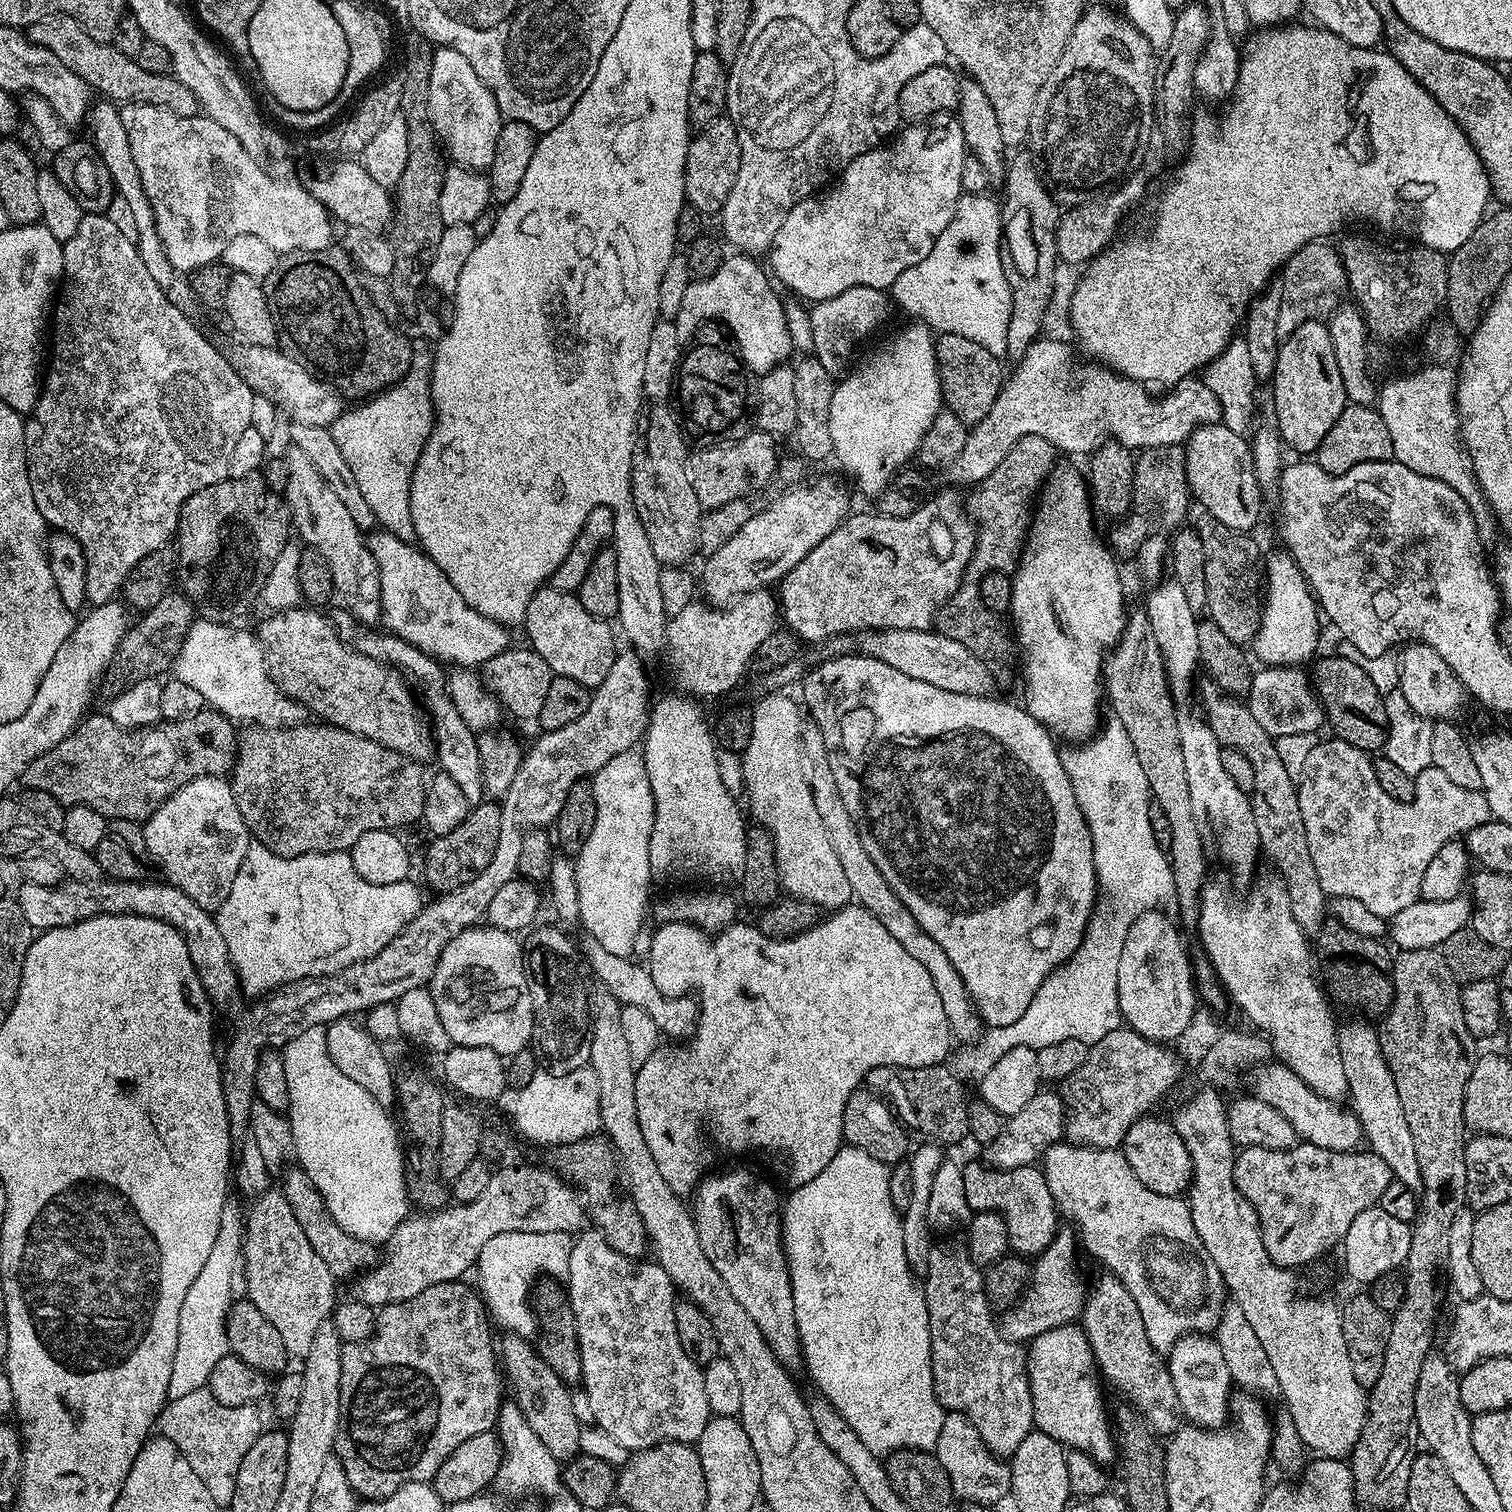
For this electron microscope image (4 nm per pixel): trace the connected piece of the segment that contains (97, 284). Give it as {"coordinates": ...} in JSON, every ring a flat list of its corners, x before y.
{"coordinates":[[85,214,82,222,78,222,74,238,63,241,63,246,64,279,50,321,50,359,42,376,38,402,24,422,24,441,34,502,38,502,38,510,45,524,70,534,82,546,82,554,86,554,86,598,89,605,95,606,113,599,121,591,135,564,142,562,142,558,154,550,165,547,173,539,182,506,194,493,229,479,230,454,234,454,234,445,238,443,242,430,252,426,252,411,257,397,244,377,236,371,235,363,229,357,227,360,184,317,187,316,185,309,174,306,174,302,166,298,158,282,154,282,154,278,150,278,146,271,135,240,125,238,118,231,118,226,110,222,107,214]]}

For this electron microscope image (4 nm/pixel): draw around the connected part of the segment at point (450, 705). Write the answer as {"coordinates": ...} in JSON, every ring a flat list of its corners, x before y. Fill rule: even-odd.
{"coordinates":[[405,645,401,649,401,662,412,671,413,678,424,687,424,696,428,699,429,709,427,708,427,711,430,713,430,720,436,731,434,736,435,759,437,761,440,759,439,767,442,771,450,774,454,778,454,782,458,782,462,794,466,794,469,805,475,806,481,803,486,796,483,788,485,765,480,764,480,758,482,762,482,748,481,745,480,748,476,745,477,733,468,728,466,722,462,722,454,702,448,697,445,669,432,657,426,655,425,652,420,652,412,645],[430,711,432,711,432,716]]}

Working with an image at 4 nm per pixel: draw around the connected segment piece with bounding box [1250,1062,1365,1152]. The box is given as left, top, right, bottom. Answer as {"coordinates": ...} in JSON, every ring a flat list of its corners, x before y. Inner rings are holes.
{"coordinates":[[1265,1063,1263,1066,1257,1067,1251,1076,1251,1095,1278,1110,1290,1122,1297,1137,1303,1143,1322,1146,1326,1150,1335,1152,1355,1152,1361,1147,1365,1137,1356,1113,1341,1106,1337,1101,1322,1098,1317,1092,1310,1090,1306,1086,1306,1082,1302,1082,1302,1078,1298,1078,1298,1074,1294,1074,1294,1070,1290,1070,1285,1064]]}

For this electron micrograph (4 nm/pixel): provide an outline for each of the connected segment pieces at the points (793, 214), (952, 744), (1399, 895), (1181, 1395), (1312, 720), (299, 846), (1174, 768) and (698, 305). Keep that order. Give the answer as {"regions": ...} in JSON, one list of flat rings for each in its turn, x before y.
{"regions":[[[908,126,908,129,905,127,903,129,903,132,905,131,904,137,901,140,896,140,897,138,889,139,883,146,871,148,866,154,854,157,844,167,843,172,839,173,835,183,808,196,802,202,798,202,790,210,790,214,786,214,782,226,778,226,778,234,774,234,774,242,770,249,773,268,771,268,771,271,774,273,774,276,774,271,776,271,777,278,790,291,797,292,801,296,797,296,801,301,819,302,829,300,838,294,842,294,842,290,850,290,858,286,870,286,871,288,883,288,885,290,891,289,892,283,898,278,898,274,902,274,902,270,910,270,910,266,918,266,918,262,922,262,922,258,926,258,926,254,930,254,938,234,942,234,942,230,946,230,946,226,950,226,950,218,954,218,956,204,960,201,962,195,960,187,962,186,962,166,964,165,966,149,963,139,959,135,944,136,940,140,939,134,934,129,924,127,928,126]],[[855,654,833,656,831,660,820,660,817,665,817,668,809,667,803,677,803,703,806,708,808,703,812,711,811,723,822,730,822,742,826,742,830,770,834,770,834,782,838,782,842,802,846,802,846,810,850,818,854,818,854,826,858,826,866,854,874,858,874,866,882,870,882,878,886,878,890,890,902,898,906,910,910,910,910,914,914,914,918,920,918,926,922,926,922,930,926,930,926,934,930,934,930,938,934,938,934,942,946,950,946,958,954,962,954,970,958,970,958,974,962,974,962,982,966,982,966,990,981,1021,988,1026,1010,1026,1022,1017,1044,980,1078,950,1090,928,1088,919,1098,904,1090,830,1075,800,1070,778,1062,768,1060,748,1055,744,1057,741,1053,733,1019,703,992,700,991,695,971,696,938,690,938,686,930,686,930,682,918,682,918,678,909,678,899,670,894,670,894,666,878,662,878,658]],[[1329,738,1326,741,1319,741,1315,748,1310,750,1309,757,1305,761,1303,774,1298,778,1297,792,1299,794,1299,809,1302,810,1302,820,1306,829,1306,840,1309,843,1310,858,1313,859,1314,870,1317,871,1318,880,1322,883,1325,895,1332,898,1336,896,1356,898,1370,912,1374,912,1376,917,1394,917,1398,911,1406,909,1406,907,1412,905,1416,900,1421,899,1426,869,1430,866,1430,861,1434,858,1435,854,1438,854,1438,851,1442,850,1442,846,1449,844,1454,839,1467,837,1470,830,1474,830,1492,819,1490,802,1486,802,1483,791,1475,792,1474,790,1466,790,1466,786,1457,786,1443,770,1433,767,1422,770,1414,778,1416,792,1413,794,1411,801,1408,803,1396,801,1379,786,1378,779,1375,778,1371,757,1345,740]],[[1193,1334,1182,1337,1172,1348,1166,1363,1170,1370,1170,1378,1174,1382,1174,1390,1178,1390,1178,1402,1180,1411,1185,1417,1188,1416,1193,1425,1217,1429,1223,1428,1230,1420,1230,1401,1233,1399,1234,1381,1230,1369,1226,1367,1226,1358,1222,1358,1222,1350,1215,1339,1208,1334]],[[1266,666,1255,671,1246,703,1258,726,1273,739,1292,734,1315,735,1325,725,1326,717,1319,697,1307,673,1298,666]],[[320,722,316,724,314,728,248,726,238,736,236,767,230,773,238,814,242,814,255,843,286,858,311,852,348,852,362,834,394,830,394,822,398,820,390,820,390,810,382,814,380,802,376,802,378,798,372,798,372,792,368,790,368,776,426,776,426,768,421,761,403,756,370,738]],[[1140,610,1127,617,1124,633,1116,647,1107,653,1102,669,1102,688,1106,693,1106,700,1112,703,1111,711,1122,720,1130,739,1134,744,1135,753,1142,762,1143,773,1146,774,1149,788,1152,791,1153,800,1157,800,1166,812,1170,822,1170,833,1173,841,1166,851,1171,861,1174,890,1176,891,1175,907,1180,910,1180,916,1188,928,1195,929,1200,919,1200,895,1204,893,1206,877,1204,874,1208,866,1204,858,1204,840,1200,837,1200,828,1196,825,1198,813,1192,805,1190,798,1190,782,1186,782,1186,762,1182,759,1182,742,1178,738,1178,707,1172,698,1172,692,1168,689,1168,675,1164,669,1164,659,1158,650,1158,642,1152,633,1152,627,1148,621,1147,611]],[[736,252,727,255,714,274,689,281,678,314,672,321,678,336,688,340,701,329,707,317,727,319,742,342,741,359,751,373,761,376,783,363,794,345,785,322,785,303,772,288,769,273,755,260,751,255]]]}

